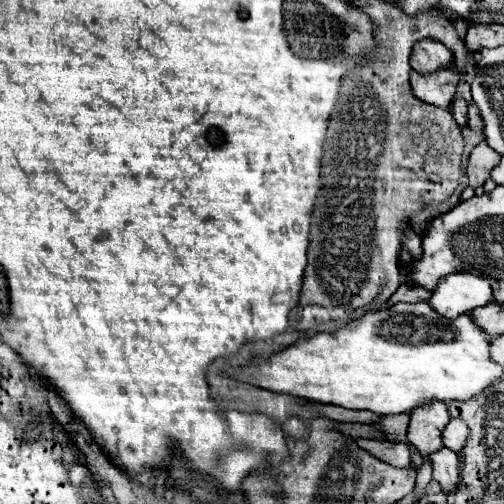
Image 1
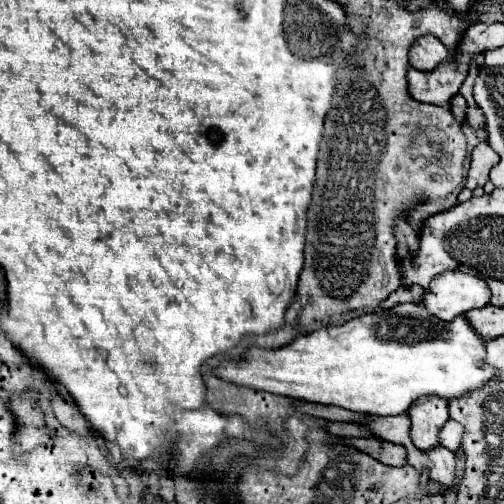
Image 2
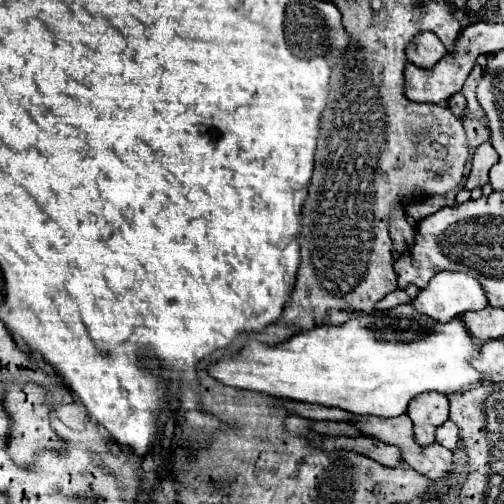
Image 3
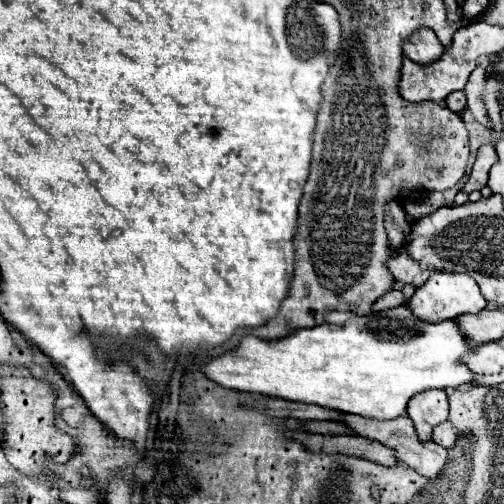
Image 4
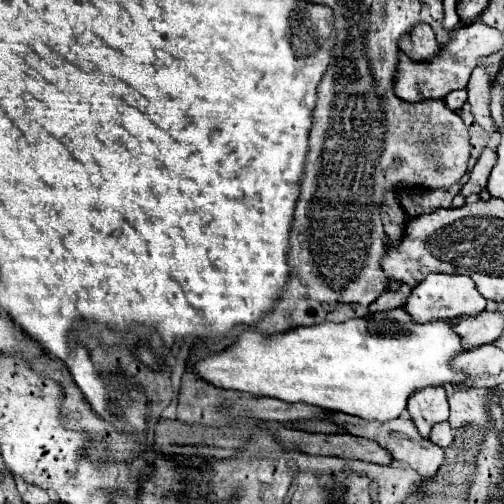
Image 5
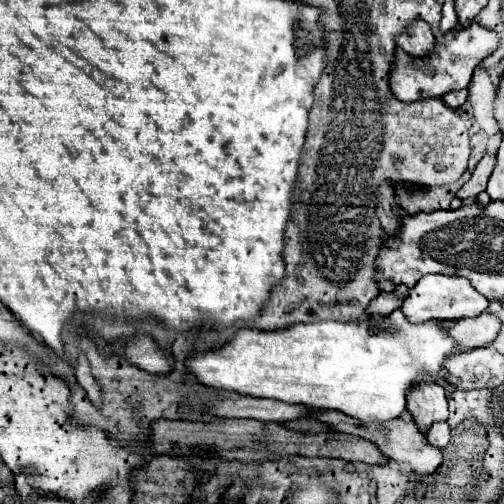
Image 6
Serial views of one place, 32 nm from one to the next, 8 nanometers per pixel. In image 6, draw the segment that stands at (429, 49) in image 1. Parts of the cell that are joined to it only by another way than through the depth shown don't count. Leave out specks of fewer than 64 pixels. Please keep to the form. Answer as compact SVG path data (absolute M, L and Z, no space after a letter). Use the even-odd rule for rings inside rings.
M414 20L398 38L396 44L404 48L410 56L426 56L434 48L434 36L424 20Z

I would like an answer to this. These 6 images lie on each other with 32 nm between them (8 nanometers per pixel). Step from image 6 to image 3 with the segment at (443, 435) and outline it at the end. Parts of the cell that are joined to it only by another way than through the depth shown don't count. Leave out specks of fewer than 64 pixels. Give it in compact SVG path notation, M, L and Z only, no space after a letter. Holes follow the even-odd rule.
M448 420L448 422L444 422L442 426L436 428L436 442L442 444L444 448L454 450L458 440L460 440L460 436L458 436L458 428L456 428L456 424L454 424L452 420Z

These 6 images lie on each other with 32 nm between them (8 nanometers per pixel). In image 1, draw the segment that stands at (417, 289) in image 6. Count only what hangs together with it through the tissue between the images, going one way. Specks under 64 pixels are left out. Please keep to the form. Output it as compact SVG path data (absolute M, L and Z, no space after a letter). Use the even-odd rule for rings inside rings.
M454 272L438 280L428 298L428 304L440 316L454 320L460 314L468 314L492 300L492 288L488 280L468 274Z

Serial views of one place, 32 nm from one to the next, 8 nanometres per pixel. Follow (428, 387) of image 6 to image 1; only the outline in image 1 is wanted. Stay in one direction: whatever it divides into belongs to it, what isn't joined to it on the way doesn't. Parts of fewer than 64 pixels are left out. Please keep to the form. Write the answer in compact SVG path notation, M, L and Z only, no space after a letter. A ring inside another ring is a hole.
M432 400L428 404L416 406L410 410L410 426L408 426L408 440L418 448L422 456L444 448L440 442L440 434L448 424L450 414L444 402Z

